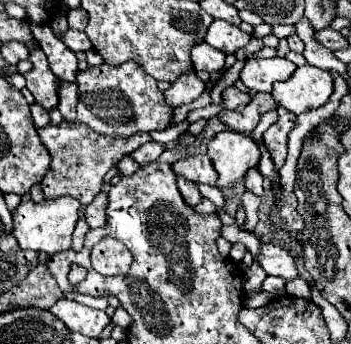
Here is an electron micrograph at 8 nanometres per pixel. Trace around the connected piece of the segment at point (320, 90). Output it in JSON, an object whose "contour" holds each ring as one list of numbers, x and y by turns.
{"contour":[[299,66,289,80,277,82,273,86,275,100,279,106,291,110,293,114,303,114,323,106,333,94,333,76,315,66]]}

